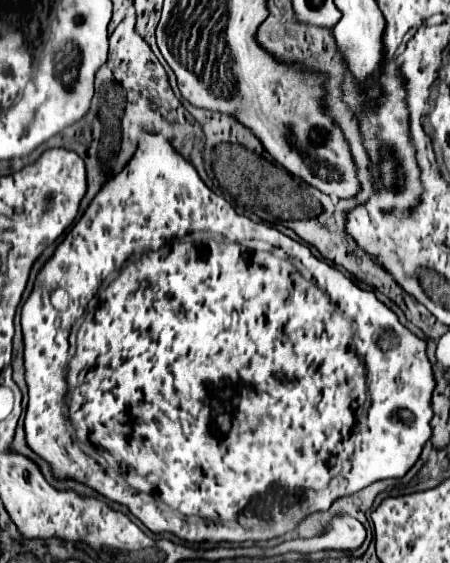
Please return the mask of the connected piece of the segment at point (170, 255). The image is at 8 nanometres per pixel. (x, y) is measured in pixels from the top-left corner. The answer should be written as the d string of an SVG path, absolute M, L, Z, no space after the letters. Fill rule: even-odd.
M142 134L142 138L140 138L140 142L138 142L138 150L136 150L136 154L134 154L134 158L132 158L132 160L130 160L130 164L128 164L128 166L126 166L126 168L124 168L124 170L122 170L122 172L120 172L120 174L116 174L116 176L114 176L114 178L110 178L110 182L106 182L106 186L104 186L104 188L102 188L102 190L100 190L100 192L98 192L98 194L96 194L96 198L94 198L94 200L92 200L92 202L90 202L90 206L88 206L88 210L86 210L86 212L84 212L84 216L82 216L82 218L80 218L80 220L78 220L78 222L76 222L76 224L74 224L74 228L72 228L72 230L70 230L70 232L68 232L68 236L66 236L66 238L64 238L64 240L62 240L62 242L60 242L60 244L58 244L58 248L56 248L56 252L54 252L54 256L52 256L52 258L50 258L50 260L48 260L48 262L46 262L46 264L44 264L44 268L42 268L42 270L40 270L40 274L38 274L38 276L36 276L36 284L34 284L34 290L32 290L32 294L30 294L30 298L28 298L28 300L26 300L26 302L24 302L24 306L22 306L22 332L24 332L24 346L26 346L26 348L24 348L24 364L26 364L26 382L28 382L28 392L30 392L30 400L28 400L28 410L26 410L26 420L24 420L24 428L26 428L26 442L28 442L28 446L30 446L30 448L32 448L32 450L34 450L34 452L36 452L36 454L40 454L40 456L42 456L42 458L44 458L44 460L48 460L48 462L50 462L50 464L52 464L52 468L54 468L54 474L56 474L56 476L58 476L58 478L68 478L68 476L70 476L70 478L76 478L76 480L80 480L80 482L84 482L84 484L88 484L88 486L92 486L92 488L94 488L94 490L98 490L98 492L100 492L100 494L102 494L102 496L106 496L106 498L110 498L110 500L114 500L114 502L120 502L120 504L124 504L124 506L128 506L128 508L130 508L130 512L132 512L132 514L134 514L134 516L136 516L136 518L138 518L138 520L142 520L142 524L144 524L144 526L146 526L146 528L148 528L148 530L152 530L152 532L156 532L156 534L160 534L160 532L172 532L172 534L176 534L176 536L178 536L178 538L182 538L182 540L188 540L188 542L202 542L202 540L208 540L208 542L222 542L222 540L228 540L228 542L244 542L244 540L270 540L270 538L276 538L276 536L282 536L282 534L284 534L284 532L288 532L288 530L292 530L292 528L294 528L294 526L296 526L296 524L298 524L298 522L300 522L300 520L302 520L302 518L304 518L304 516L308 516L308 514L312 514L312 512L318 512L318 510L328 510L328 508L330 508L330 506L332 506L332 502L334 502L334 500L336 500L336 498L342 498L342 496L348 496L348 494L354 494L354 492L358 492L358 490L362 490L362 488L366 488L366 486L370 486L370 484L372 484L372 482L376 482L376 480L384 480L384 478L402 478L402 476L404 476L404 474L406 474L406 472L408 472L408 470L410 470L410 468L412 468L412 466L414 466L414 462L416 462L416 460L418 460L418 456L420 456L420 452L422 452L422 446L424 446L424 444L426 444L426 442L428 442L428 438L430 438L430 436L432 436L432 434L430 434L430 420L432 420L432 408L430 408L430 396L432 396L432 390L434 390L434 374L432 374L432 364L430 364L430 360L428 360L428 358L426 358L426 342L424 342L424 340L420 340L420 338L418 338L418 336L414 336L414 334L412 334L412 332L410 332L410 330L408 330L408 328L404 328L404 326L402 326L402 324L400 324L400 322L398 322L398 316L396 316L396 314L394 314L394 312L392 312L392 310L390 310L390 308L386 308L386 306L384 306L384 304L382 304L382 302L380 302L380 300L378 300L378 298L376 298L376 294L374 294L374 292L372 292L372 290L360 290L360 288L358 288L358 286L356 286L356 284L354 284L354 282L352 282L352 280L350 280L350 278L346 278L346 276L345 276L345 275L344 275L344 274L343 274L343 273L342 273L342 272L341 272L341 271L340 271L340 270L338 270L338 269L336 269L336 267L335 267L335 266L332 266L332 265L328 265L328 264L327 264L327 263L325 263L325 261L323 261L323 260L321 260L321 259L318 259L318 258L316 258L316 256L312 256L312 252L310 252L310 250L308 250L308 248L306 248L306 246L304 246L304 244L300 244L300 242L296 242L296 241L294 241L294 240L292 240L292 238L289 238L289 237L288 237L288 236L286 236L286 235L284 235L284 234L283 234L283 233L281 233L281 232L280 232L280 231L278 231L278 230L277 230L277 229L276 229L276 228L274 228L274 227L270 227L270 226L269 226L269 225L268 225L268 224L264 224L264 223L265 223L265 222L262 222L262 221L260 221L260 222L255 222L255 221L252 221L252 220L251 220L251 219L250 219L250 218L246 218L246 216L240 216L240 214L236 214L236 210L234 210L234 208L232 208L232 206L230 206L230 204L228 204L228 202L226 202L226 200L224 200L224 198L222 198L222 196L216 196L216 194L214 194L214 192L212 192L212 190L210 190L210 188L208 188L208 186L206 186L206 184L204 184L204 182L202 182L202 178L200 178L200 176L198 176L198 172L196 172L196 170L194 170L194 166L192 166L192 164L190 164L190 162L186 162L186 160L184 160L184 158L182 158L182 156L180 156L180 154L178 154L178 152L176 152L176 150L174 150L174 148L172 148L172 144L170 144L170 142L168 142L168 140L166 140L166 138L164 138L164 136L162 136L162 134ZM194 230L202 230L202 232L212 232L212 234L216 234L216 236L220 236L220 238L222 238L222 244L218 244L218 242L216 242L216 240L206 240L206 242L204 242L204 244L190 244L190 242L180 242L180 240L182 240L182 238L184 238L184 236L186 236L186 234L192 234L192 232L194 232ZM158 246L162 246L162 262L160 262L160 264L162 264L162 268L158 268L158 264L156 264L156 260L158 260L158 254L142 254L142 250L158 250ZM114 270L116 270L116 272L118 272L118 270L120 270L120 274L118 274L118 278L116 278L116 280L114 280L114 282L112 282L112 284L110 284L110 286L108 286L108 288L106 288L106 290L102 290L102 292L98 292L98 290L100 290L100 284L102 284L102 280L104 280L104 278L108 278L108 276L110 276L110 274L114 274ZM60 286L62 286L62 288L64 288L64 290L66 290L66 292L68 292L68 294L70 294L70 300L72 300L72 302L70 302L70 308L68 308L68 310L66 310L66 312L58 312L58 310L54 310L54 308L52 308L52 304L50 304L50 292L52 292L52 290L54 290L54 288L60 288ZM94 294L98 294L98 300L100 300L100 306L98 306L98 310L95 310L95 301L94 301L94 299L92 299L92 298L94 298ZM78 318L81 318L81 319L80 319L80 323L79 323L79 327L78 327L78 330L77 330L77 349L76 349L76 356L74 356L74 358L72 358L72 360L68 360L68 356L70 356L70 352L68 352L68 350L70 350L70 342L68 342L68 338L70 338L70 330L72 330L72 326L74 326L74 324L76 324L76 322L78 322ZM226 346L228 346L228 348L260 348L260 354L258 354L258 358L250 358L250 366L246 366L246 362L242 362L242 366L226 366ZM68 362L70 362L70 370L68 370L68 408L70 408L70 410L68 410L68 418L70 418L70 420L72 420L72 424L74 424L74 426L76 426L76 438L78 438L78 440L80 440L80 442L82 442L82 444L80 444L80 442L74 442L74 438L70 438L70 430L66 430L66 418L62 418L62 406L66 406L66 366L68 366ZM90 428L98 428L98 438L88 438L88 434L90 434L90 432L88 432L88 430L90 430ZM90 440L94 440L94 442L96 442L96 444L92 444L92 446L98 446L98 454L100 454L100 456L102 456L102 458L106 458L106 462L108 462L108 466L110 466L110 468L116 468L116 470L120 470L120 472L122 472L122 474L124 474L124 480L120 480L120 482L118 482L118 480L114 480L114 478L112 478L112 476L108 476L108 468L106 468L106 466L104 466L104 464L100 464L100 460L98 460L98 458L96 458L96 456L94 456L94 454L86 454L86 450L82 450L82 446L90 446L90 444L88 444L88 442L90 442Z

